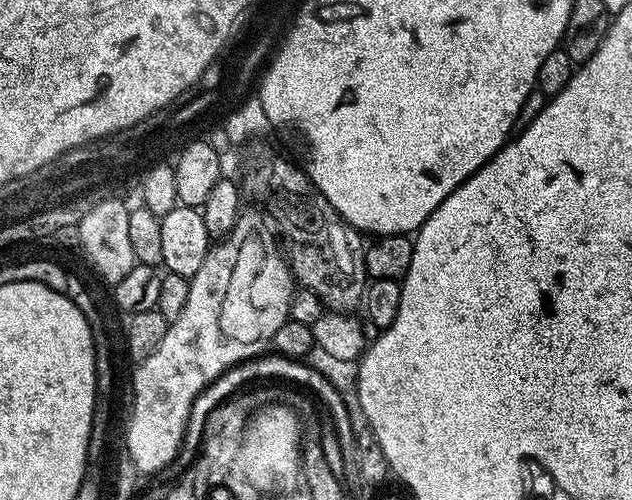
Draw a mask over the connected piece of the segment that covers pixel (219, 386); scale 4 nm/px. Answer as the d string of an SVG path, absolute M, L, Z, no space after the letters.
M262 354L245 360L241 364L237 364L231 370L227 370L219 378L215 378L215 382L208 384L195 398L195 402L191 406L191 414L187 418L187 430L185 431L183 442L181 443L181 451L177 453L176 463L178 465L182 464L182 466L188 466L196 459L200 450L206 421L207 418L210 417L210 409L212 409L214 405L225 401L232 401L234 399L232 396L235 395L244 384L249 384L252 380L274 380L277 384L285 384L284 386L292 386L294 389L300 389L302 392L308 393L322 409L325 409L327 402L323 402L323 398L319 398L321 394L319 394L315 388L327 390L327 381L330 377L326 375L326 373L321 373L319 369L312 368L312 366L307 363L309 362L306 362L304 359L293 359L278 354Z

